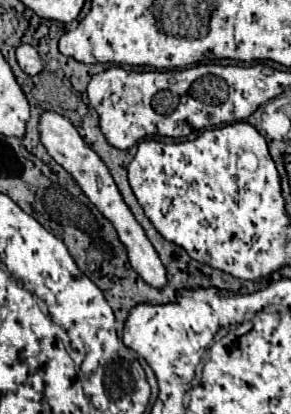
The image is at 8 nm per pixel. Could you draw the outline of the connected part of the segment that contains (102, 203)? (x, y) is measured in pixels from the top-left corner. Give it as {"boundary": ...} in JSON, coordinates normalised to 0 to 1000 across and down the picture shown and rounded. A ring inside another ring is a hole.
{"boundary":[[[162,268],[141,278],[134,292],[134,312],[141,312],[141,345],[155,350],[162,370],[223,408],[251,423],[251,432],[265,437],[265,447],[285,457],[285,466],[306,476],[306,486],[340,505],[340,514],[388,539],[388,548],[402,553],[402,568],[416,577],[416,587],[430,592],[436,611],[443,611],[443,630],[450,645],[533,698],[553,698],[567,688],[567,645],[540,616],[540,606],[526,601],[519,582],[505,577],[491,548],[471,539],[471,529],[457,524],[450,505],[436,500],[436,490],[423,486],[368,399],[347,389],[347,379],[292,345],[292,336],[271,326],[271,316],[251,307],[251,297],[237,287],[223,287],[203,273]]]}

